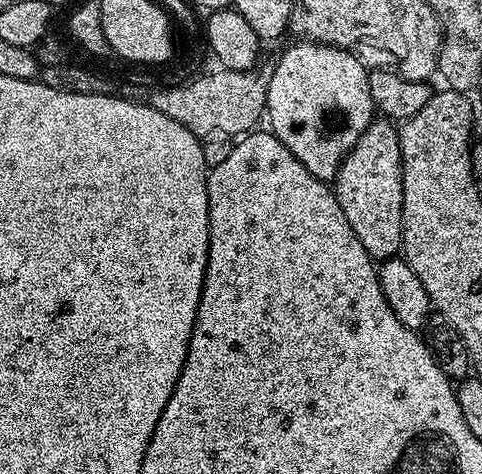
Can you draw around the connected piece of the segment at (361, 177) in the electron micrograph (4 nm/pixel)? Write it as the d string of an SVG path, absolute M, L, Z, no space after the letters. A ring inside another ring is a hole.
M377 118L360 135L360 140L342 161L334 180L336 200L354 229L354 237L362 241L362 249L373 260L383 261L399 256L404 242L402 221L402 161L400 136L389 120Z

